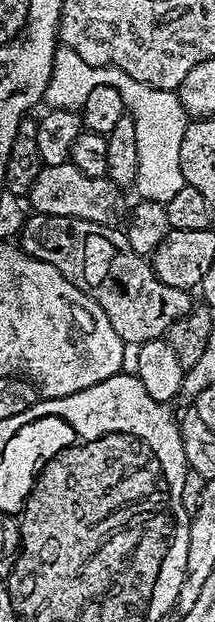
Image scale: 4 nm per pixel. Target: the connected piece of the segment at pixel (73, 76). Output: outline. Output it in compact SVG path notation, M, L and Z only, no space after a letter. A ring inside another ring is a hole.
M59 45L55 48L51 76L43 93L42 102L48 103L46 106L51 109L78 112L83 106L85 97L89 97L89 89L97 85L113 85L117 89L117 93L121 93L121 101L126 114L130 115L133 121L133 129L137 133L137 173L135 174L133 191L139 194L137 196L140 200L165 205L185 186L181 173L181 141L185 137L189 116L181 105L178 94L175 91L166 91L165 89L153 89L141 81L133 81L133 77L129 77L124 71L116 67L89 65L85 61L81 61L81 57L77 57L77 53L73 53L73 49Z

